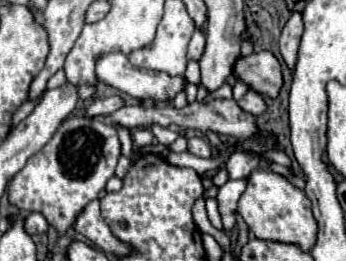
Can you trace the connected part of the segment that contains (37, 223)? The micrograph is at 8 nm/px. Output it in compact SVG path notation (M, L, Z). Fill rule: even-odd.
M30 213L24 217L24 229L28 235L36 235L36 233L46 233L48 223L40 213Z

